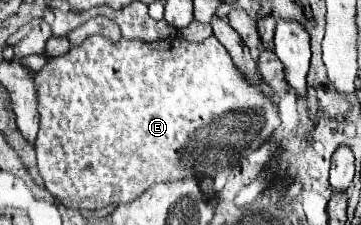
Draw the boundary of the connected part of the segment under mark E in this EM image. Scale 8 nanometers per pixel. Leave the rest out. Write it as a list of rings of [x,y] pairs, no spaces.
[[[93,35],[81,43],[81,47],[71,47],[65,55],[47,59],[47,65],[35,75],[35,91],[37,91],[37,111],[41,115],[41,127],[35,141],[37,151],[37,167],[43,177],[45,189],[59,199],[69,209],[101,209],[107,205],[127,205],[135,197],[143,195],[149,187],[157,183],[173,183],[183,179],[199,179],[199,177],[215,177],[219,169],[225,169],[233,163],[237,157],[247,157],[251,151],[255,151],[259,145],[263,145],[273,131],[281,125],[281,119],[277,115],[277,107],[269,101],[267,93],[263,89],[253,87],[249,81],[241,77],[241,73],[235,69],[227,49],[217,41],[215,35],[211,35],[203,43],[191,43],[183,37],[173,37],[153,43],[141,43],[141,41],[127,41],[121,39],[117,45],[111,43],[105,37]]]

